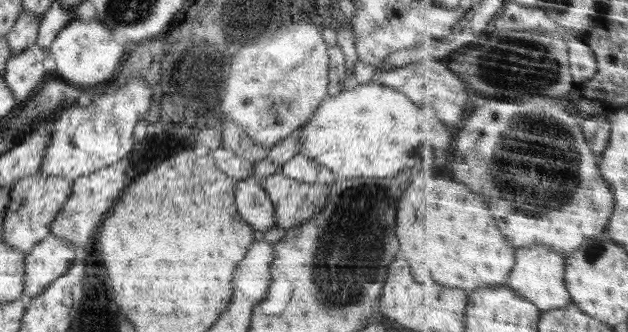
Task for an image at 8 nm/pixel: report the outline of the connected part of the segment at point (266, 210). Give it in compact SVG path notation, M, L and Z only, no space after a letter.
M240 180L235 195L235 207L240 218L254 230L265 233L276 225L275 210L261 185L252 185L250 180Z

